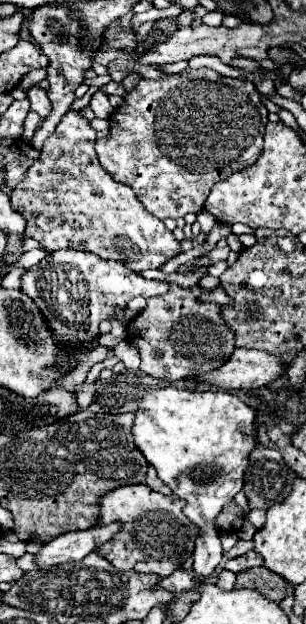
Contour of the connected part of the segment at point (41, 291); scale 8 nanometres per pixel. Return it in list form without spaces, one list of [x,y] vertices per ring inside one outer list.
[[[57,250],[49,252],[37,266],[29,268],[21,276],[21,292],[33,298],[41,314],[47,318],[47,326],[53,332],[53,340],[61,350],[71,350],[55,356],[55,370],[73,370],[77,366],[75,350],[87,346],[99,338],[101,320],[117,318],[125,322],[125,308],[135,296],[159,296],[169,290],[169,282],[145,280],[143,276],[129,270],[123,262],[103,260],[91,252]]]

